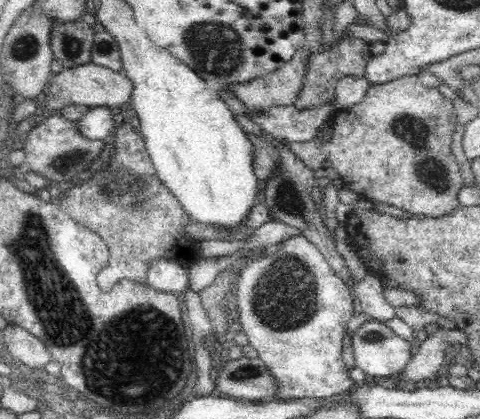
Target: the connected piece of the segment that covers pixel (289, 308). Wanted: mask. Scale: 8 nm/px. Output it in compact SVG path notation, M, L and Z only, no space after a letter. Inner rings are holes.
M303 234L281 240L278 245L275 253L236 268L238 280L235 282L234 299L235 317L240 318L239 328L273 377L273 400L327 398L351 391L357 383L351 379L341 358L341 338L353 312L350 289L331 269L320 250Z

